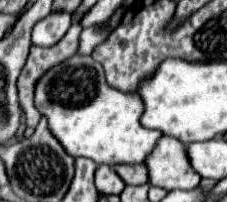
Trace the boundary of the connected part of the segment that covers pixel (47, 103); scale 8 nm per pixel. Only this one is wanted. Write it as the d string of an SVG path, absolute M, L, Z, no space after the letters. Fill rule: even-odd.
M75 54L67 62L49 68L35 84L35 108L47 118L49 132L61 142L69 156L91 158L95 164L143 164L157 140L163 136L159 130L147 130L139 124L139 116L143 114L143 102L139 94L125 94L111 88L105 80L103 66L91 56Z

